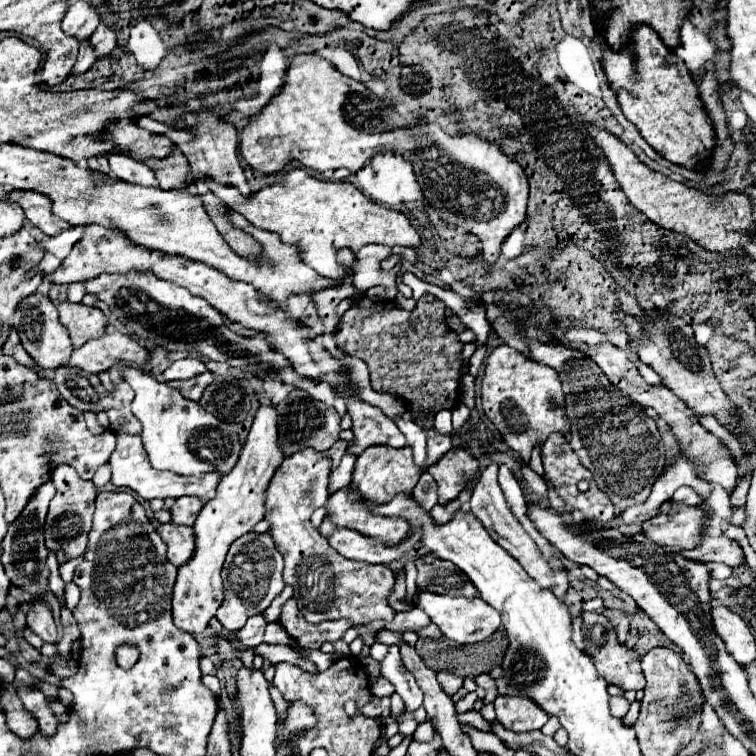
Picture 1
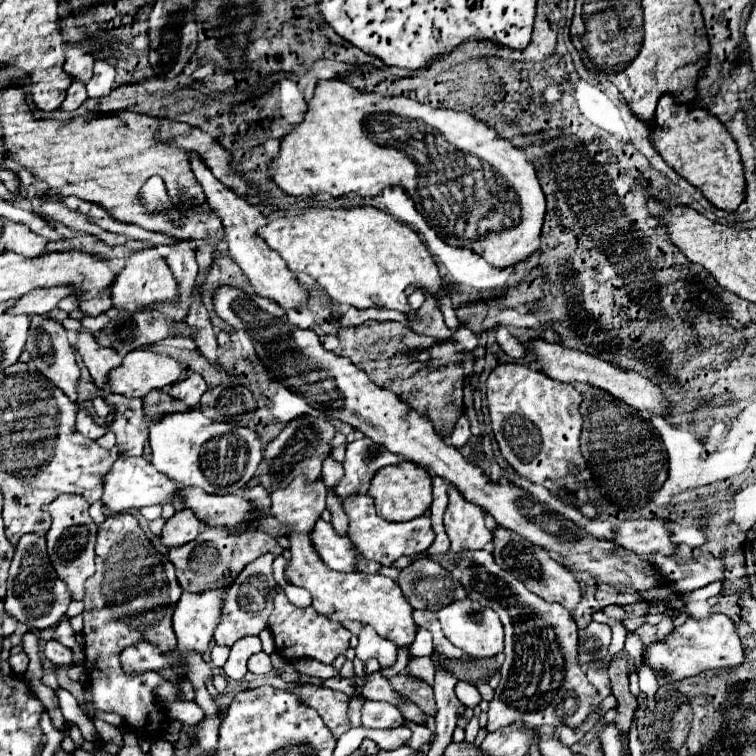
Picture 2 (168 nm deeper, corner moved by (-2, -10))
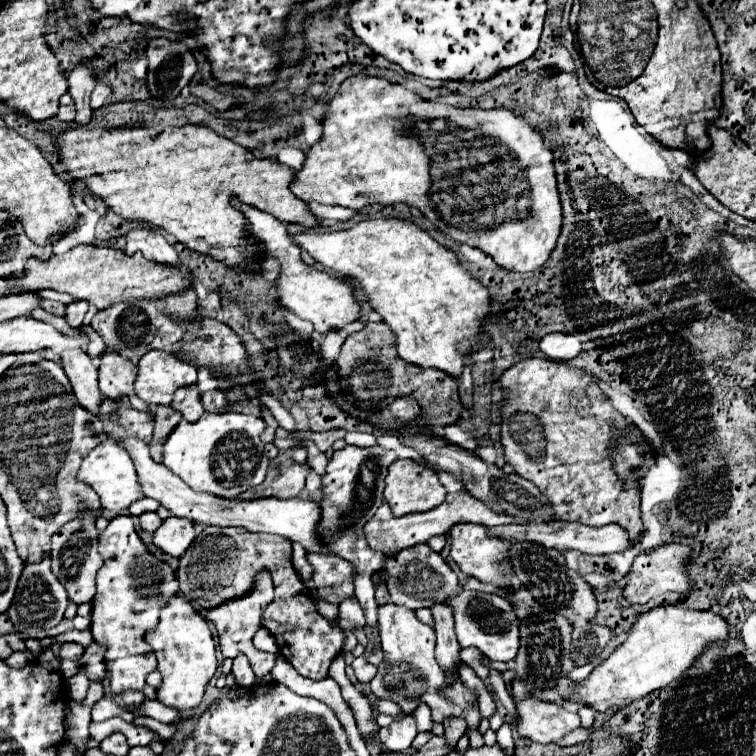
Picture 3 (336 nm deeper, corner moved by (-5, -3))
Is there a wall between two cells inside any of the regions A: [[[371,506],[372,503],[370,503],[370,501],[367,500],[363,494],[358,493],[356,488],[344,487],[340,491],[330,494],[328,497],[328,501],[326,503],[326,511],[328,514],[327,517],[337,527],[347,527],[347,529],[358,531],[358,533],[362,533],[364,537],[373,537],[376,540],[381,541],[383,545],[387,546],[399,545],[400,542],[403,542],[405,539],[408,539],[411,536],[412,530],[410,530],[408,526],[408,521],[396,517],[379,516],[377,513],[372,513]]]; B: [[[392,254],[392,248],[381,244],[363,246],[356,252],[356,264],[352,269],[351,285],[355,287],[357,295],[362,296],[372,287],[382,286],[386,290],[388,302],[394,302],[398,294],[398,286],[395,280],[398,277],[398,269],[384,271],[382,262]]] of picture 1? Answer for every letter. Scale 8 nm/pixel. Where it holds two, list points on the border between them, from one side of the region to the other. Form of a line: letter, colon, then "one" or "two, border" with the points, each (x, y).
A: one
B: one

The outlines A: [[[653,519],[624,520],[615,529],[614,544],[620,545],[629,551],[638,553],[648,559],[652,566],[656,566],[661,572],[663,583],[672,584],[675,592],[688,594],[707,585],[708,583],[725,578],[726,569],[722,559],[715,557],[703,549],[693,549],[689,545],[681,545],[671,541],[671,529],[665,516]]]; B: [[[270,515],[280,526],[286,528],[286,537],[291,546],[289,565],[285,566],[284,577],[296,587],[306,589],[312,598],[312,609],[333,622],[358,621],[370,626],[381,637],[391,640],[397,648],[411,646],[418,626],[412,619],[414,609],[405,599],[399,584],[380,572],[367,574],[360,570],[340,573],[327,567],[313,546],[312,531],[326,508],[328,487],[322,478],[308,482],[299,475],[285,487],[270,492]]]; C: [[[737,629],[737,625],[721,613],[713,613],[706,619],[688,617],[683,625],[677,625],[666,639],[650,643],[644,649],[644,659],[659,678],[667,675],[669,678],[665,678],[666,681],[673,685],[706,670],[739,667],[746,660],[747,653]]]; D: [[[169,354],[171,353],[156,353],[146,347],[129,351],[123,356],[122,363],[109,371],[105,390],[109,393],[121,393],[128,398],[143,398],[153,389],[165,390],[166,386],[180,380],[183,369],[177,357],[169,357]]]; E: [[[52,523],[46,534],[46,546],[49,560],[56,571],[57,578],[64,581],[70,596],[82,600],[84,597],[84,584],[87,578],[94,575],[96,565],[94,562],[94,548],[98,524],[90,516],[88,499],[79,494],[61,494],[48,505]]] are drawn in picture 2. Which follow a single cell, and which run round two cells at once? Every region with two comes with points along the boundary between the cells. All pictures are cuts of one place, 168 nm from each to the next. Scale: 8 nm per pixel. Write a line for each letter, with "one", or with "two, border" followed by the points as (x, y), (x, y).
A: two, border (678, 545), (671, 554), (654, 553), (645, 556)
B: one
C: one
D: one
E: one

